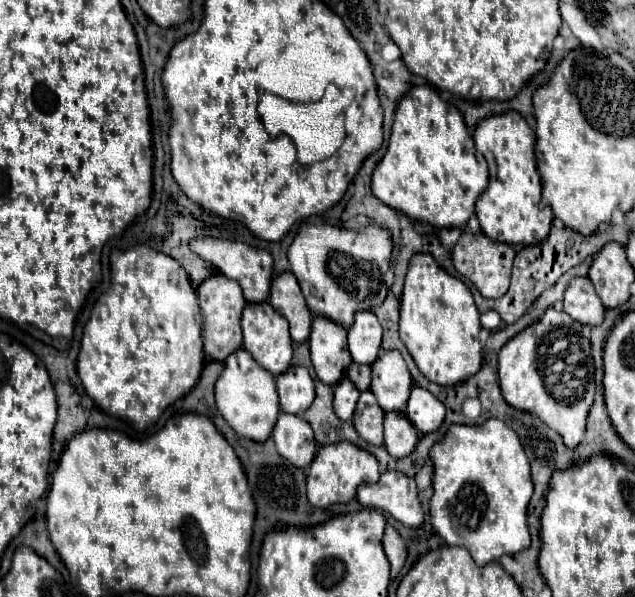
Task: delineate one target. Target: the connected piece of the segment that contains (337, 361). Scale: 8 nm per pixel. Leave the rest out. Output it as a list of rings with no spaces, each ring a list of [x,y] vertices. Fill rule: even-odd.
[[[317,316],[313,320],[309,344],[311,344],[311,360],[319,380],[329,386],[341,382],[351,364],[347,348],[347,330],[323,316]]]

